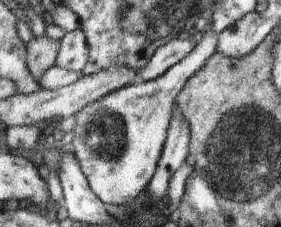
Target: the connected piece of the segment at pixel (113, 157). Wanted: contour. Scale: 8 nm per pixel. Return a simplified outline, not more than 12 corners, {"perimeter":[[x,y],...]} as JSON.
{"perimeter":[[218,35],[163,75],[76,113],[69,144],[93,193],[136,203],[184,83]]}

